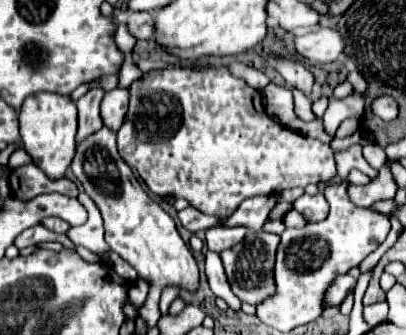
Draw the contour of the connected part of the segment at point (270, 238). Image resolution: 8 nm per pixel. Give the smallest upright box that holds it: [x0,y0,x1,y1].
[221,231,279,305]

